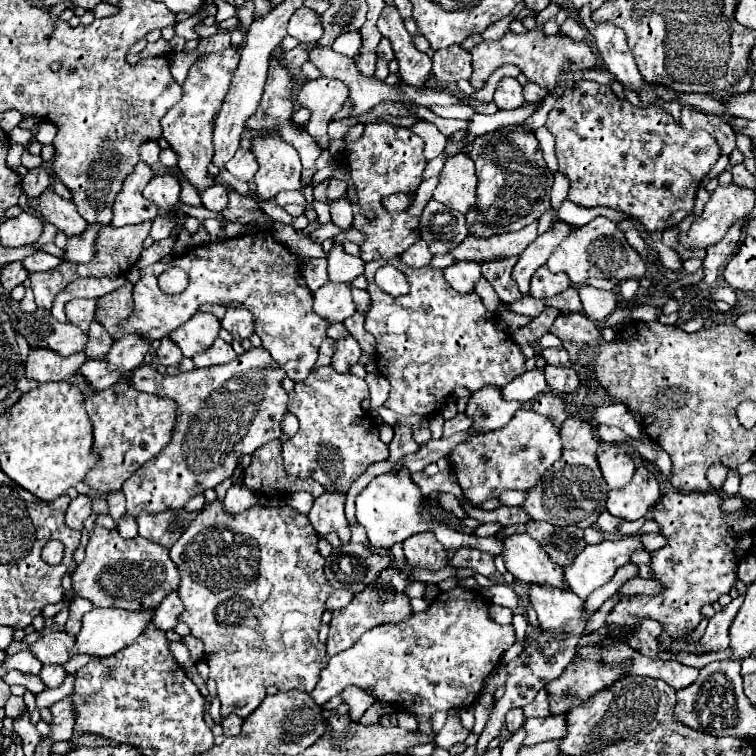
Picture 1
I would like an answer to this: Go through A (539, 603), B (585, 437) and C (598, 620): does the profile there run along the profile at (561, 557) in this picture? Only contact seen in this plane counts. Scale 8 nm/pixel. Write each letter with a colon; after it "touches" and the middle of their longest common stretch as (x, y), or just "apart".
A: apart
B: touches (558, 524)
C: apart

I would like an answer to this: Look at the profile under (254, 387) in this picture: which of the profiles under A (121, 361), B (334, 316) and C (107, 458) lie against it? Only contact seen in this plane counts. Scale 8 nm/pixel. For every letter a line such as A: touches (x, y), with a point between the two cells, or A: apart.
A: touches (134, 368)
B: apart
C: touches (172, 430)

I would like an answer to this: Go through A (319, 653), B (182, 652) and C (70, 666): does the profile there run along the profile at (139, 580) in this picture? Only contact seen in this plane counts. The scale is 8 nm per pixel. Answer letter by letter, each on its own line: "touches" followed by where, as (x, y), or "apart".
A: touches (176, 567)
B: apart
C: apart

